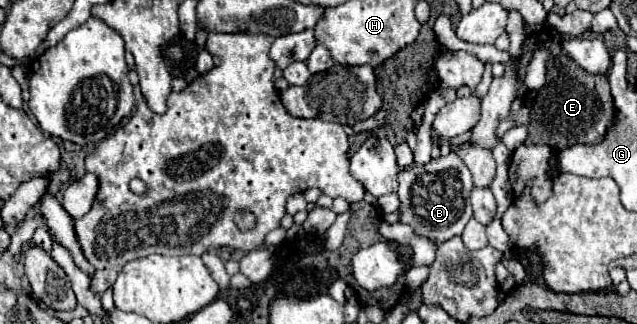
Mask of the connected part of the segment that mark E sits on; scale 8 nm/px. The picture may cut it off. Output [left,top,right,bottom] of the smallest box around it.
[523,48,617,150]

